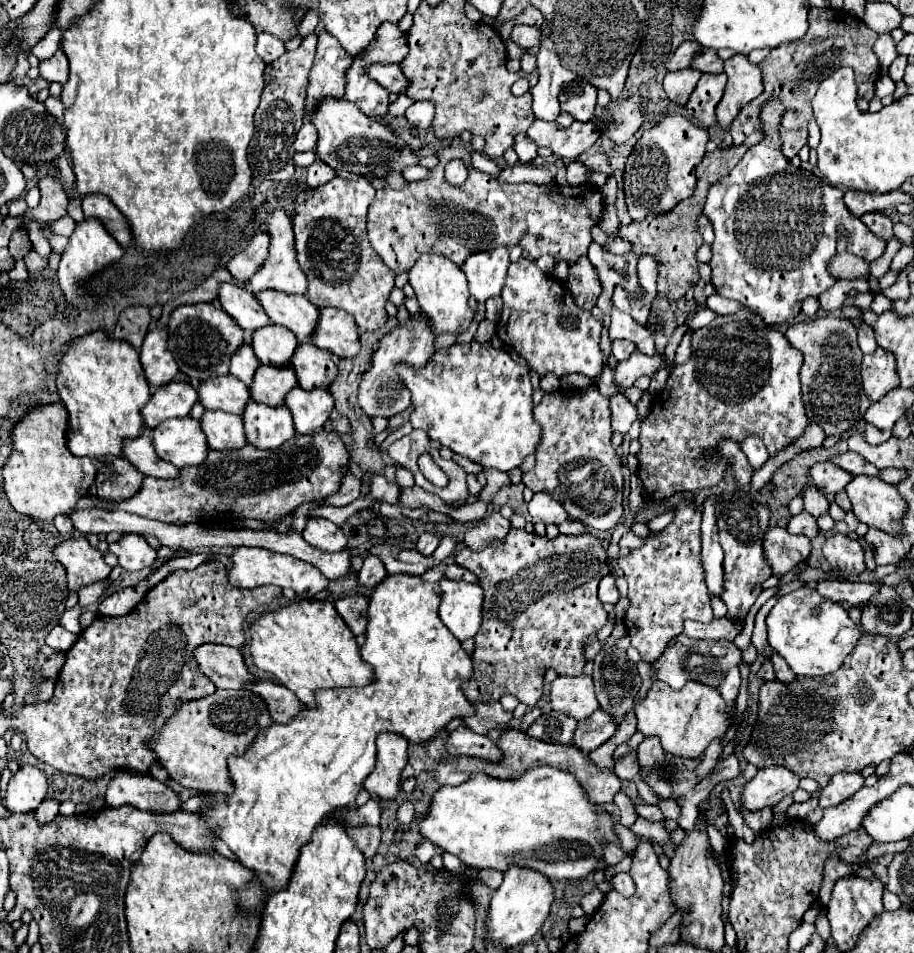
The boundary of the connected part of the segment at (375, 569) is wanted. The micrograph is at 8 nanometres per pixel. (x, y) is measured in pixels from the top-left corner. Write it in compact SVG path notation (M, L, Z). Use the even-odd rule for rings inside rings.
M367 555L361 571L357 573L357 583L363 587L375 587L379 581L383 581L385 575L387 575L387 571L383 569L383 563L379 563L377 557Z

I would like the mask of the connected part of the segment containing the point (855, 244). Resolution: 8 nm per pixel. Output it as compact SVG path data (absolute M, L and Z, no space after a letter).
M769 101L763 107L761 121L765 123L767 137L749 147L739 165L709 189L707 203L703 207L703 215L711 221L715 231L709 261L715 293L753 309L769 327L789 323L801 313L801 303L805 297L819 297L823 291L833 287L835 281L827 273L827 261L831 261L835 255L839 229L845 231L847 251L863 257L867 263L879 259L885 251L885 241L875 237L865 223L847 209L839 187L829 185L807 169L795 169L791 161L779 153L779 113L783 113L783 105L779 105L779 101Z

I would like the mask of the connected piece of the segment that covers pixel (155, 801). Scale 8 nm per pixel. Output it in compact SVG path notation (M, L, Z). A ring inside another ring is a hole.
M117 771L105 793L109 807L135 805L143 811L171 813L179 809L179 797L161 781L147 773Z

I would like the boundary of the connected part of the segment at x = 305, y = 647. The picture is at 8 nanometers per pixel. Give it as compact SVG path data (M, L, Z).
M301 599L277 611L265 613L251 625L251 657L253 663L275 675L281 685L291 689L297 699L311 707L315 691L325 687L363 687L373 681L371 665L359 657L355 635L347 629L331 601Z

